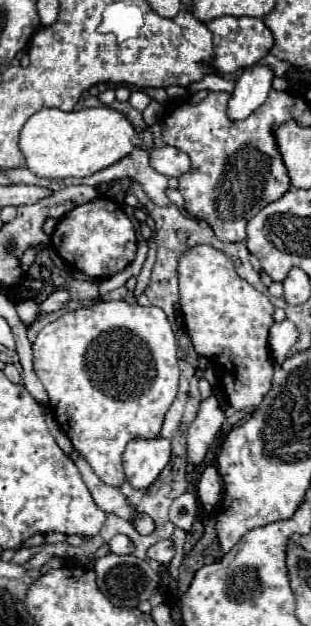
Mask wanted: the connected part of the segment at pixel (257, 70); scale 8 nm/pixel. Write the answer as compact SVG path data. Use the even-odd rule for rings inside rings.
M252 65L248 67L236 83L236 89L232 93L230 105L228 105L228 117L230 119L246 119L254 109L258 109L270 89L272 89L274 71L268 65Z

